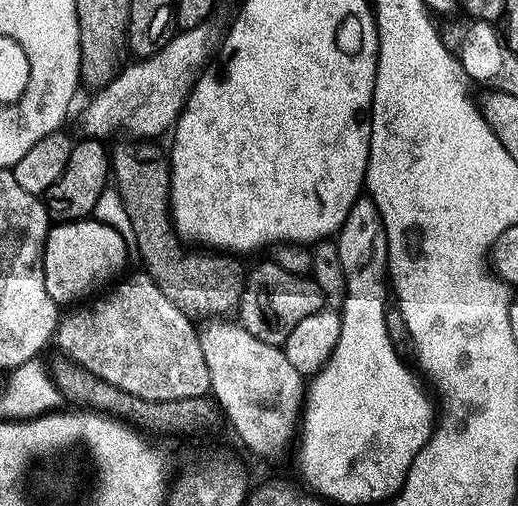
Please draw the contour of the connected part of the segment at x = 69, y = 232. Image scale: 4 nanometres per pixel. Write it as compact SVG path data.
M93 218L55 223L46 236L46 249L42 255L44 282L48 286L48 294L52 294L59 306L70 306L97 293L105 280L113 281L119 275L117 272L125 266L126 244L128 248L128 240L123 233Z

